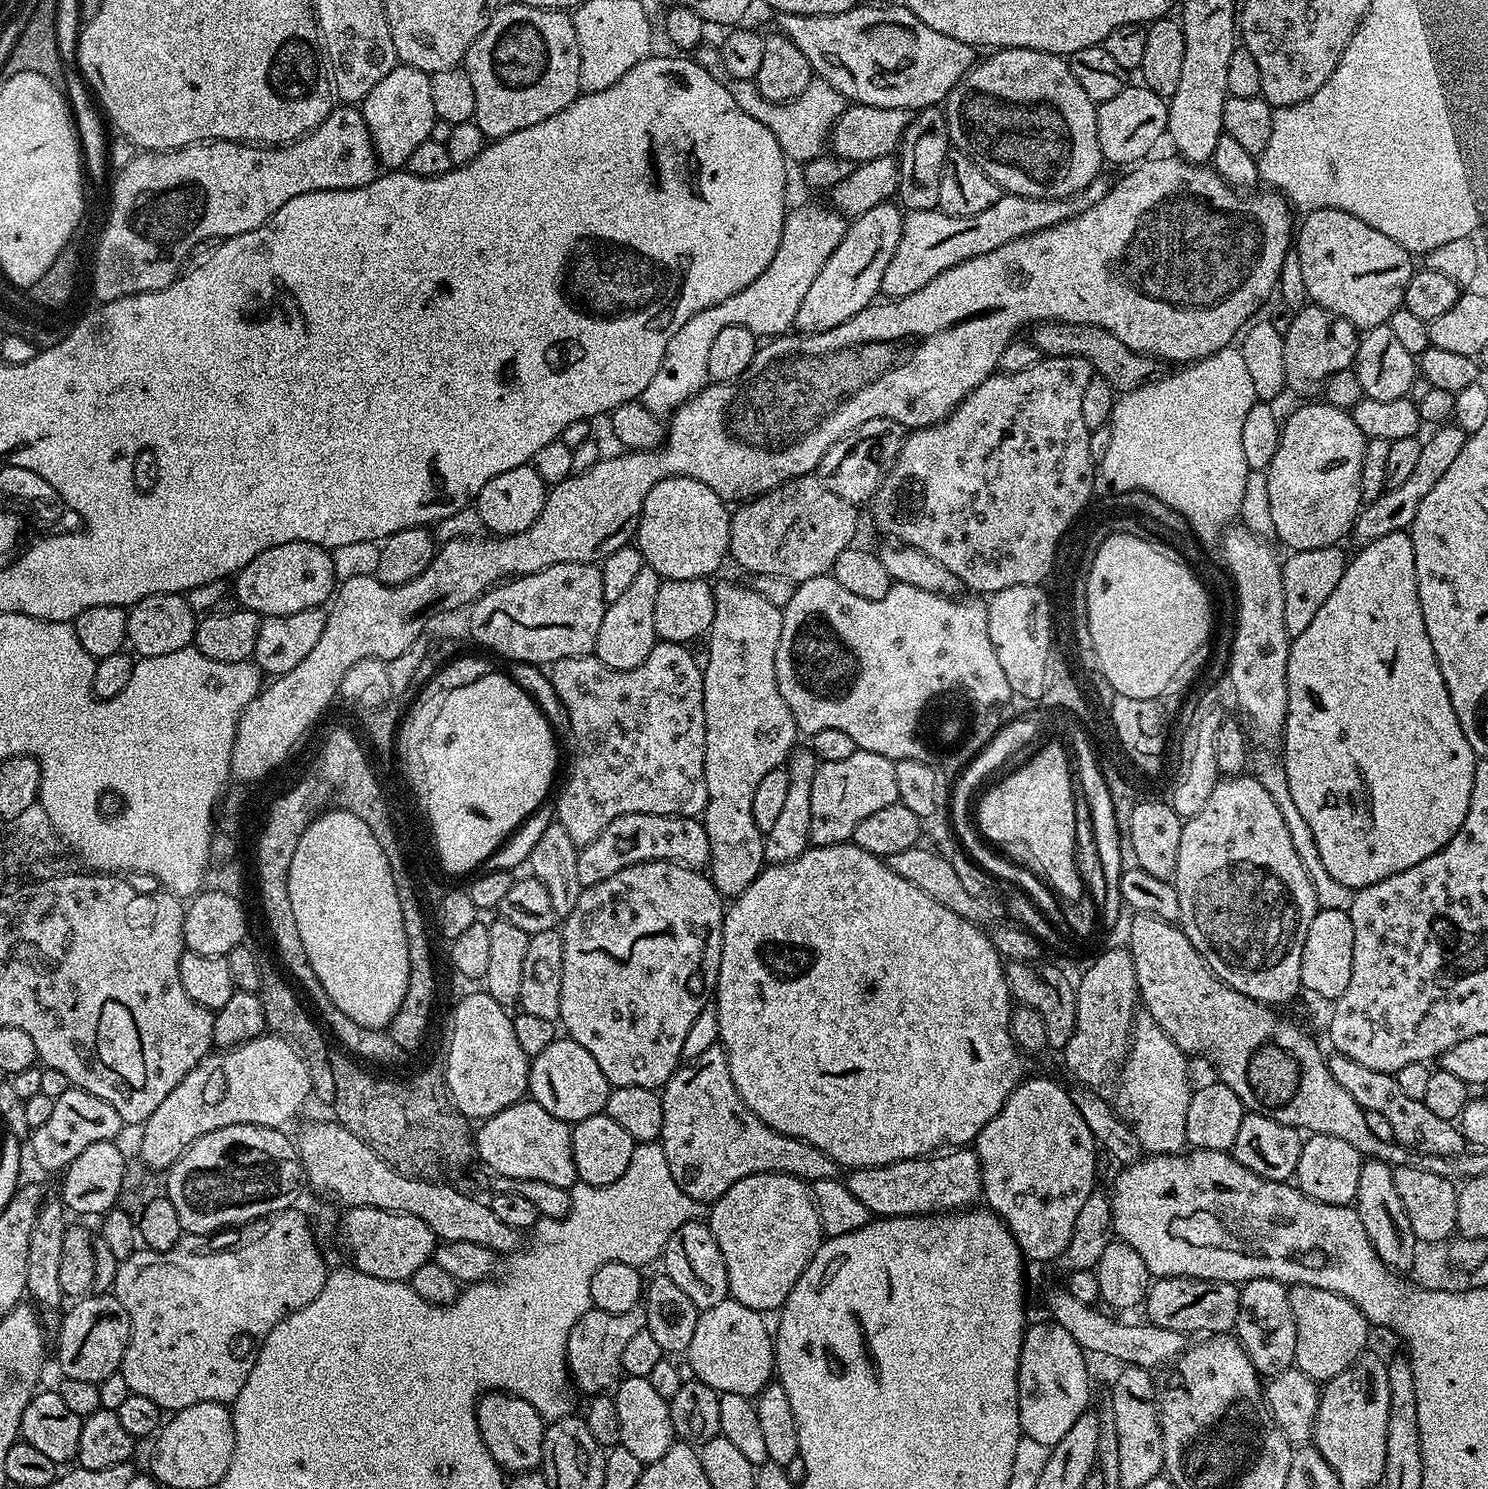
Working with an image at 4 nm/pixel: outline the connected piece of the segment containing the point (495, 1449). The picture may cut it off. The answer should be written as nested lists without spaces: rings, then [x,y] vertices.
[[[507,1390],[503,1392],[485,1391],[476,1404],[478,1430],[482,1442],[486,1442],[486,1450],[490,1450],[490,1458],[505,1473],[530,1472],[539,1469],[544,1462],[542,1446],[544,1445],[544,1429],[546,1422],[526,1402],[517,1396],[511,1396]]]

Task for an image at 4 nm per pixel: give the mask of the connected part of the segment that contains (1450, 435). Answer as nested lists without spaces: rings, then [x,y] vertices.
[[[1452,422],[1439,425],[1433,432],[1435,433],[1428,440],[1423,441],[1422,452],[1418,454],[1417,465],[1414,466],[1413,473],[1406,478],[1405,482],[1402,482],[1398,488],[1385,489],[1383,495],[1361,509],[1354,525],[1357,545],[1363,546],[1372,540],[1382,538],[1386,534],[1411,529],[1422,500],[1433,489],[1434,483],[1438,482],[1443,474],[1446,474],[1447,467],[1458,458],[1459,451],[1468,437],[1468,434],[1462,431],[1459,425]]]

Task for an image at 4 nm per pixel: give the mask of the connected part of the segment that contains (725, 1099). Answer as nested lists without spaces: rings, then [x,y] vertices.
[[[717,1046],[698,1054],[698,1058],[681,1063],[663,1086],[660,1092],[662,1102],[662,1130],[658,1143],[666,1154],[666,1162],[670,1166],[670,1174],[674,1174],[674,1182],[687,1196],[695,1200],[714,1202],[734,1186],[742,1178],[750,1174],[763,1172],[781,1172],[797,1176],[799,1180],[834,1180],[838,1176],[838,1166],[834,1158],[822,1154],[818,1146],[810,1146],[805,1140],[787,1136],[768,1128],[742,1102],[738,1090],[734,1086],[734,1078],[730,1078],[730,1066],[723,1047]]]

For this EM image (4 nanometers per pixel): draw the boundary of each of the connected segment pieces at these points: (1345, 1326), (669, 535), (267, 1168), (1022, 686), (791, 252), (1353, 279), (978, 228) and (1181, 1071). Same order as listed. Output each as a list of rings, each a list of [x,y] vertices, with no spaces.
[[[1297,1284],[1288,1288],[1288,1301],[1290,1310],[1294,1314],[1294,1326],[1298,1330],[1298,1346],[1296,1347],[1295,1367],[1302,1370],[1312,1380],[1327,1382],[1342,1374],[1366,1349],[1368,1344],[1368,1331],[1370,1325],[1368,1319],[1361,1314],[1358,1306],[1330,1290],[1322,1290],[1314,1286]]]
[[[671,476],[658,481],[650,490],[650,494],[646,494],[646,502],[640,511],[640,518],[634,533],[634,544],[644,555],[645,565],[653,568],[664,580],[712,578],[712,575],[723,566],[724,556],[726,560],[729,555],[729,542],[729,505],[702,481],[689,476]]]
[[[239,1124],[222,1126],[195,1140],[166,1172],[166,1195],[178,1210],[181,1229],[207,1237],[219,1228],[259,1216],[268,1218],[293,1207],[306,1181],[297,1145],[286,1133],[279,1128]]]
[[[1038,584],[1030,586],[1010,586],[987,597],[988,629],[990,642],[994,646],[994,654],[998,654],[998,662],[1002,671],[1006,673],[1006,682],[1010,682],[1013,693],[1030,702],[1039,701],[1037,692],[1040,692],[1041,677],[1044,675],[1044,657],[1048,645],[1048,605],[1045,604],[1049,593]]]
[[[827,203],[824,204],[800,204],[793,212],[791,209],[784,217],[782,242],[778,242],[778,254],[770,258],[770,266],[766,266],[766,270],[762,270],[762,274],[758,274],[758,278],[754,278],[750,286],[738,290],[738,294],[730,294],[730,298],[722,298],[722,302],[706,310],[698,310],[698,314],[694,314],[690,322],[686,322],[686,326],[682,326],[682,330],[678,330],[678,334],[670,338],[670,346],[666,346],[662,366],[658,366],[658,372],[650,378],[650,386],[646,386],[642,397],[642,403],[649,411],[655,414],[671,414],[705,388],[709,383],[706,358],[710,358],[710,346],[714,338],[718,338],[718,333],[726,330],[726,326],[742,326],[753,332],[757,338],[775,338],[785,335],[795,325],[798,306],[802,306],[806,290],[810,290],[814,278],[818,278],[818,270],[822,270],[826,258],[834,254],[838,242],[842,242],[844,237],[845,217],[835,210],[830,210]]]
[[[1314,210],[1301,220],[1304,221],[1301,224],[1299,221],[1294,236],[1294,251],[1302,262],[1302,275],[1306,281],[1309,301],[1339,319],[1349,320],[1358,330],[1377,328],[1380,324],[1388,323],[1403,305],[1406,286],[1414,271],[1413,253],[1398,246],[1394,238],[1386,238],[1386,234],[1374,230],[1374,226],[1366,226],[1362,218],[1354,218],[1354,214],[1346,214],[1342,210]]]
[[[1097,178],[1090,182],[1090,186],[1064,200],[1035,200],[1029,196],[1002,194],[998,202],[994,202],[990,210],[982,210],[982,214],[951,216],[939,210],[908,212],[904,218],[898,250],[894,250],[894,258],[890,258],[886,274],[882,274],[880,291],[888,298],[914,294],[914,290],[920,290],[926,282],[930,282],[930,278],[942,274],[942,270],[950,270],[950,266],[958,266],[958,262],[966,262],[978,254],[988,254],[990,250],[998,250],[998,246],[1006,242],[1029,236],[1032,232],[1041,232],[1074,218],[1079,212],[1102,202],[1109,187],[1109,181]]]
[[[1139,1011],[1133,1021],[1133,1039],[1119,1073],[1118,1092],[1114,1106],[1117,1115],[1132,1129],[1141,1149],[1153,1155],[1177,1155],[1187,1147],[1186,1121],[1193,1089],[1188,1076],[1188,1058],[1165,1031],[1145,1011]]]

